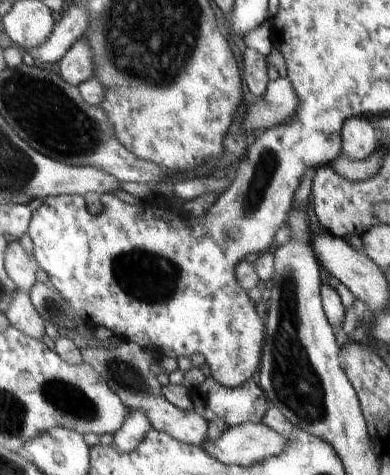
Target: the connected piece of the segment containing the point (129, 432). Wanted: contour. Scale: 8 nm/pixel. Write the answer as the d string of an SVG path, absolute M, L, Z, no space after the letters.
M127 411L127 419L123 423L123 427L114 434L113 447L119 451L119 453L131 453L134 451L149 431L153 430L147 415L143 411Z

